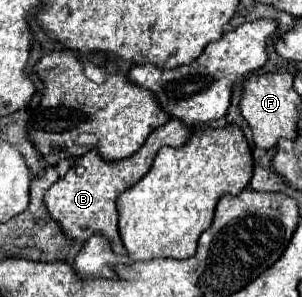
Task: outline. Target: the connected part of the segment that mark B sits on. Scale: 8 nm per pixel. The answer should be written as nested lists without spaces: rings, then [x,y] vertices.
[[[170,118],[164,126],[156,128],[146,144],[132,154],[130,158],[124,158],[120,162],[106,162],[98,156],[98,150],[92,148],[90,152],[86,152],[84,156],[76,158],[72,168],[66,172],[64,178],[60,178],[44,196],[44,204],[50,212],[50,216],[60,224],[62,232],[66,238],[72,238],[74,242],[84,244],[90,236],[100,234],[104,238],[108,238],[108,242],[112,244],[112,250],[116,254],[126,254],[126,248],[118,236],[118,212],[116,212],[116,198],[132,188],[138,180],[142,180],[142,176],[148,174],[148,170],[152,168],[154,156],[162,146],[182,146],[188,136],[190,136],[192,128],[182,124],[180,120]]]

